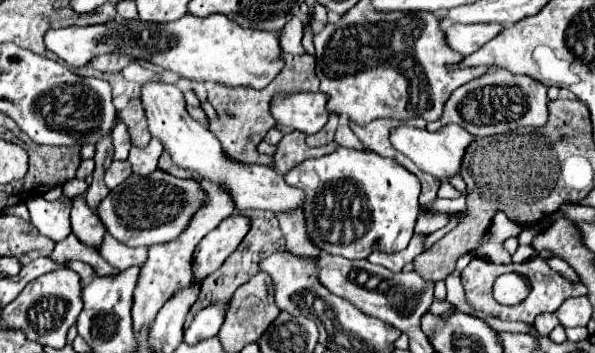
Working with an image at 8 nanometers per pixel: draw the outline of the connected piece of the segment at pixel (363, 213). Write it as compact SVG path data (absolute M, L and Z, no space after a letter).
M337 145L337 149L325 157L303 161L295 169L291 169L285 175L287 185L297 187L305 193L303 213L307 219L307 235L323 253L337 253L345 259L365 259L375 245L379 249L393 253L399 249L405 249L415 227L415 219L419 215L419 191L421 183L419 179L409 173L405 167L401 167L397 161L389 157L381 157L375 151L359 151L359 149L347 149Z

